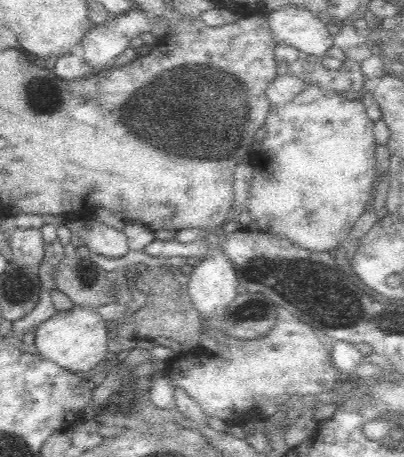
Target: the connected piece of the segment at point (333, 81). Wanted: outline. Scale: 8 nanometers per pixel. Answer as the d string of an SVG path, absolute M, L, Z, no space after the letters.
M332 46L324 58L338 58L344 62L340 70L328 70L322 64L320 56L306 56L300 54L300 60L288 66L290 76L304 80L306 86L318 86L322 90L336 90L336 92L346 92L362 96L366 90L366 78L362 76L362 66L354 60L350 60L338 46Z

